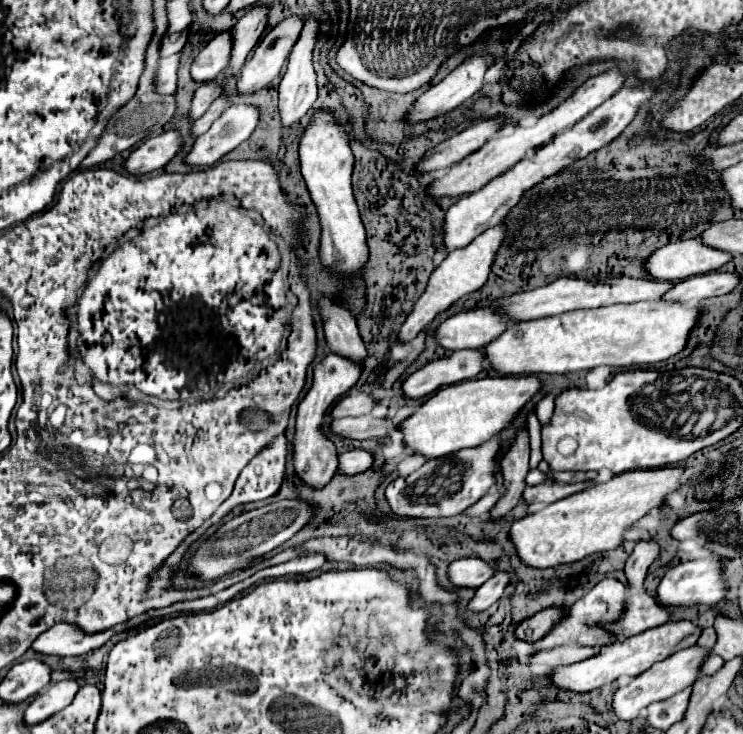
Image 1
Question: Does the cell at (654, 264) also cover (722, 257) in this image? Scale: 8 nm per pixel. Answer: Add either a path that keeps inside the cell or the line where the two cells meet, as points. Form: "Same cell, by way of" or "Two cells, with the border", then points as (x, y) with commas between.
Same cell, by way of (688, 268)

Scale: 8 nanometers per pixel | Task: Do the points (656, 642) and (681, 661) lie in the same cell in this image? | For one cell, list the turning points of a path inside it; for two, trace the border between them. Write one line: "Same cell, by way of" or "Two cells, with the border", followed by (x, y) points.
Two cells, with the border (628, 679), (645, 672), (650, 666), (656, 665), (656, 662), (661, 662), (680, 650), (696, 645)

